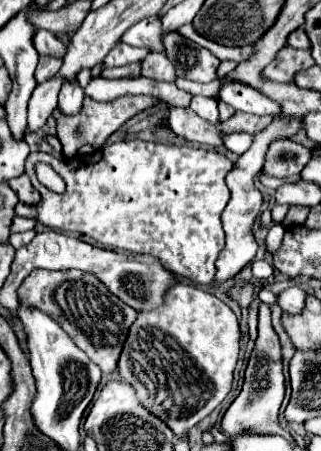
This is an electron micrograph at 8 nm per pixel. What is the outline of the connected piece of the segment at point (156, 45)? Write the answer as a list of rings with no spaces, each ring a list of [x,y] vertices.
[[[146,17],[146,19],[138,21],[136,25],[132,25],[120,41],[128,43],[128,45],[144,47],[148,51],[164,53],[164,35],[166,33],[162,29],[160,17]]]

